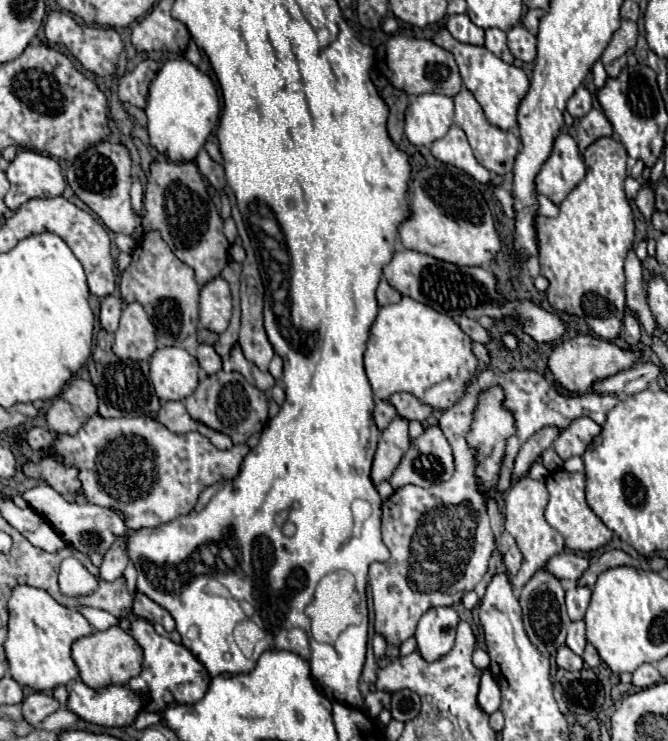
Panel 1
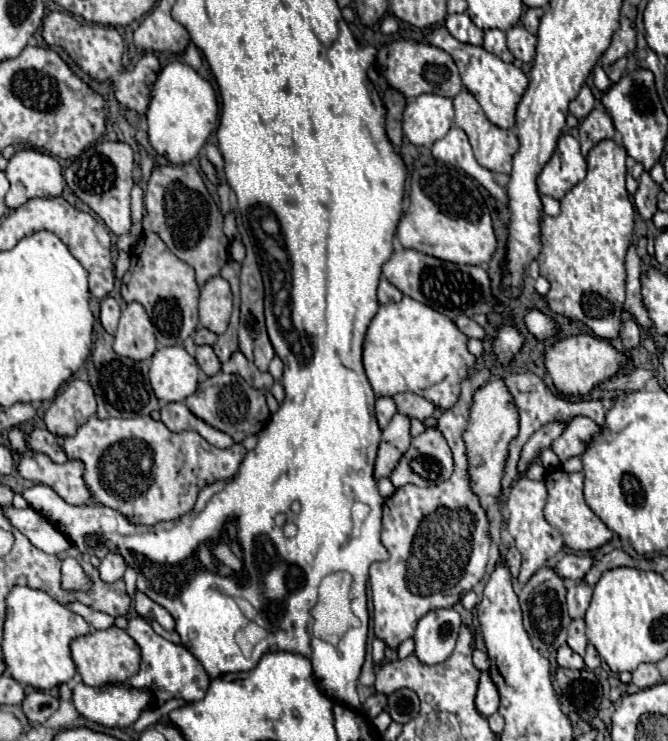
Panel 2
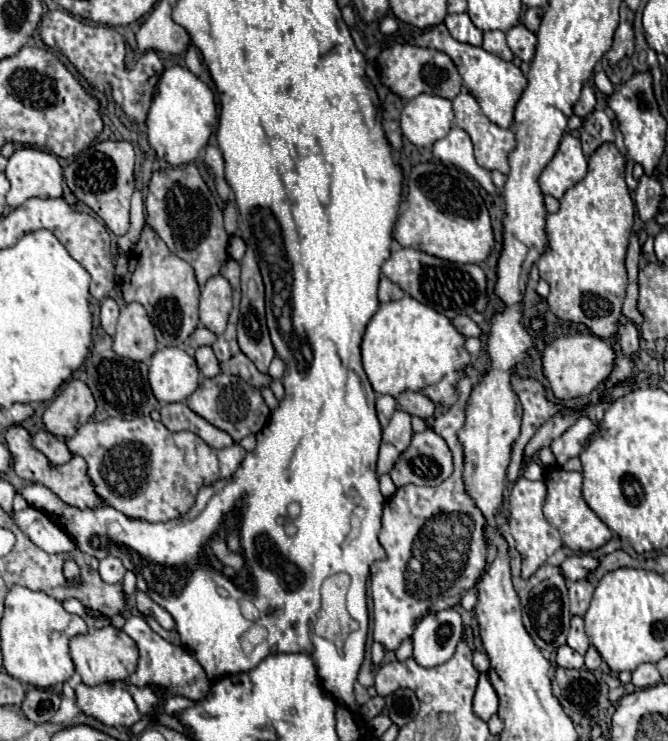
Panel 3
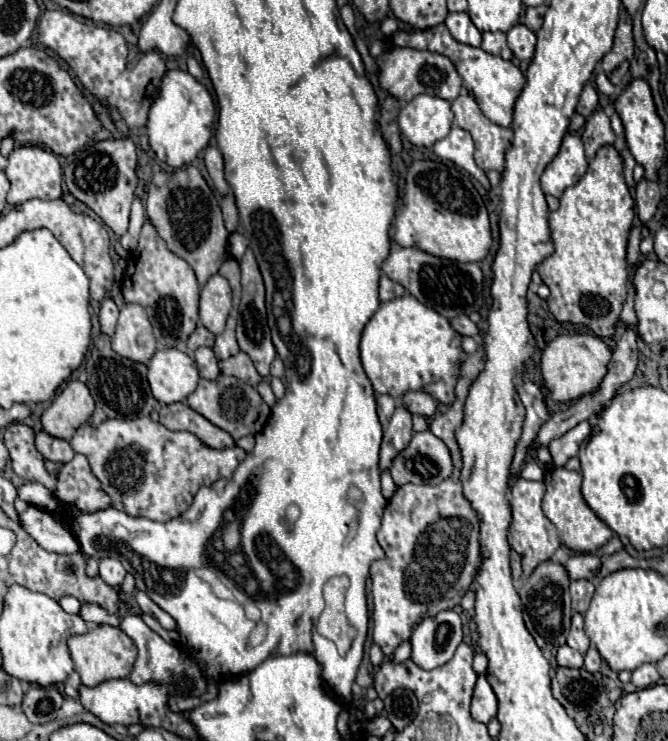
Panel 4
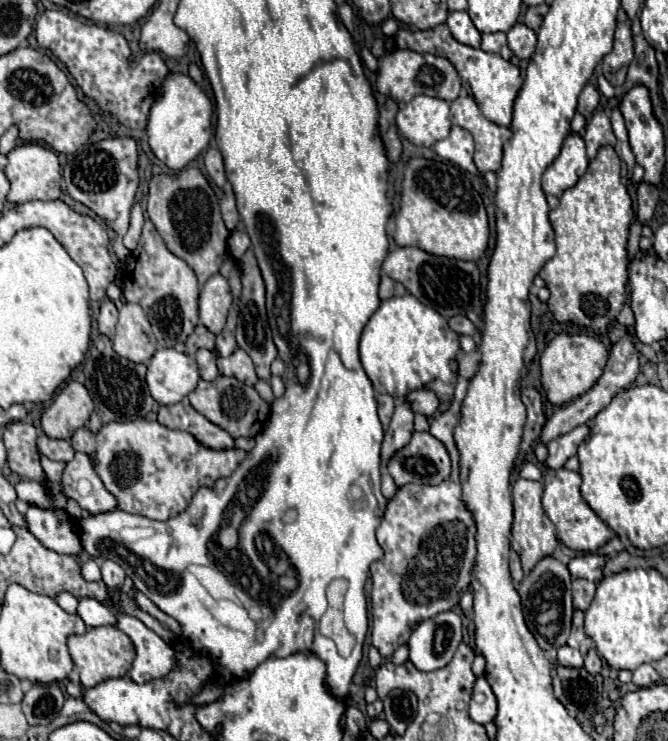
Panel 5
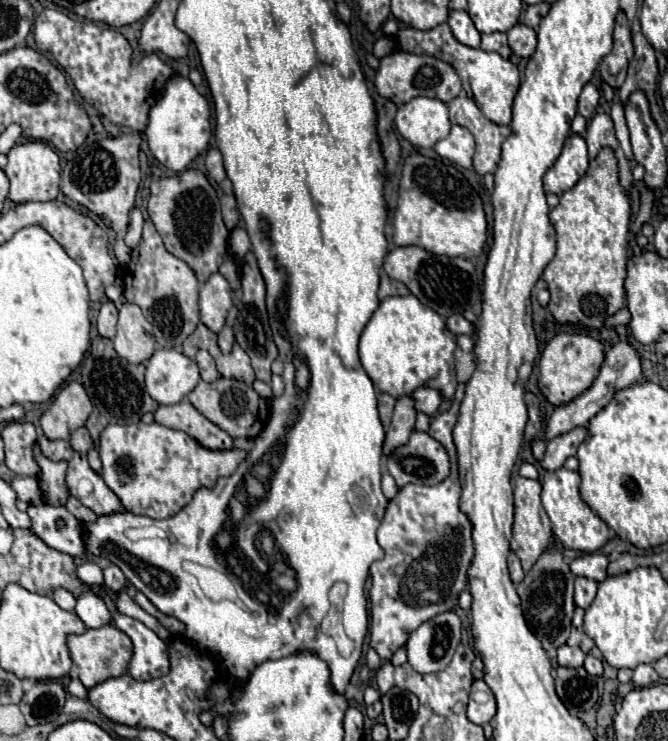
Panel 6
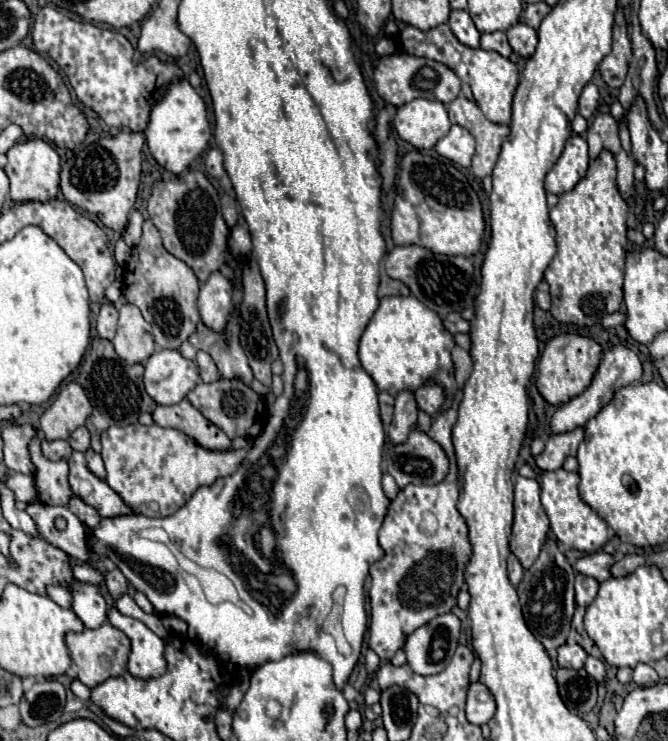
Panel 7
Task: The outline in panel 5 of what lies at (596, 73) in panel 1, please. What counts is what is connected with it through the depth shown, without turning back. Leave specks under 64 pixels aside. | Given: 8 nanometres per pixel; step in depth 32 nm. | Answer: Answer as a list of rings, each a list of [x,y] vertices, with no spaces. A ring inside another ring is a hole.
[[[603,75],[598,76],[597,87],[601,94],[608,99],[611,99],[613,97],[619,97],[621,94],[621,87],[616,88],[612,86]]]

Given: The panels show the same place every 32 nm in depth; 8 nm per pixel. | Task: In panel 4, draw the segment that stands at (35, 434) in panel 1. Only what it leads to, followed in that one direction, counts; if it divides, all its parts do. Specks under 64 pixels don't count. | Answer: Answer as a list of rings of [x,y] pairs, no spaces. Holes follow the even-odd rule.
[[[44,430],[36,434],[36,448],[44,454],[46,460],[52,460],[52,462],[58,462],[58,464],[66,464],[74,458],[74,452],[70,448],[70,444],[66,440],[60,440],[60,438],[54,438],[50,434],[46,434]]]

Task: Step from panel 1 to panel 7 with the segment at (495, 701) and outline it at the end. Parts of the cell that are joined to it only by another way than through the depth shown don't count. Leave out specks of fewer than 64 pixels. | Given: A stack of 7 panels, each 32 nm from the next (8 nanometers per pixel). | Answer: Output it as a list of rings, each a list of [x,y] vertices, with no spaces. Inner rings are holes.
[[[474,682],[468,690],[468,702],[466,702],[466,718],[472,724],[486,724],[496,712],[496,702],[492,692],[482,684]]]

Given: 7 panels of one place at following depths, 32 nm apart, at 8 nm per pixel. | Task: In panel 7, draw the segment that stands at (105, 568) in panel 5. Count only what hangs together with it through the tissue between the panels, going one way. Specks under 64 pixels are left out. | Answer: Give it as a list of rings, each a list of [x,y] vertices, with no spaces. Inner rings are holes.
[[[118,568],[108,570],[108,572],[104,574],[104,578],[106,578],[106,586],[108,586],[108,592],[112,594],[112,598],[118,598],[118,596],[122,596],[122,594],[126,592],[128,582],[126,582],[124,574],[122,574]]]

